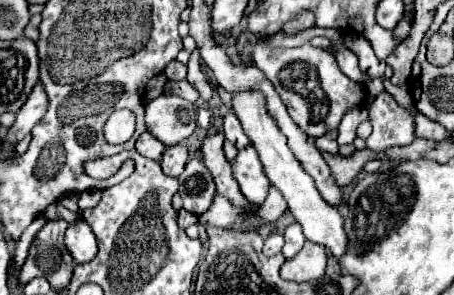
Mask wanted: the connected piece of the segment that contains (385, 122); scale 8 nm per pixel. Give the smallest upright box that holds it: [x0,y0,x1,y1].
[367,92,417,150]

